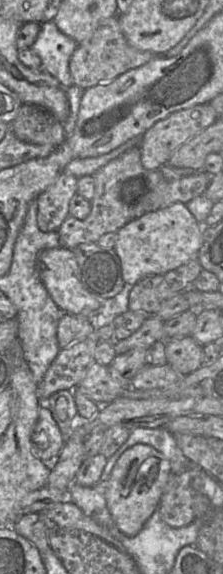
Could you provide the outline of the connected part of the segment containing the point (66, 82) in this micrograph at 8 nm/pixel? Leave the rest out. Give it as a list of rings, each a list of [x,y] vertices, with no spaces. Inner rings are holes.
[[[53,21],[43,22],[35,42],[30,47],[41,59],[41,69],[59,80],[65,88],[74,85],[69,61],[79,45],[62,33]]]

